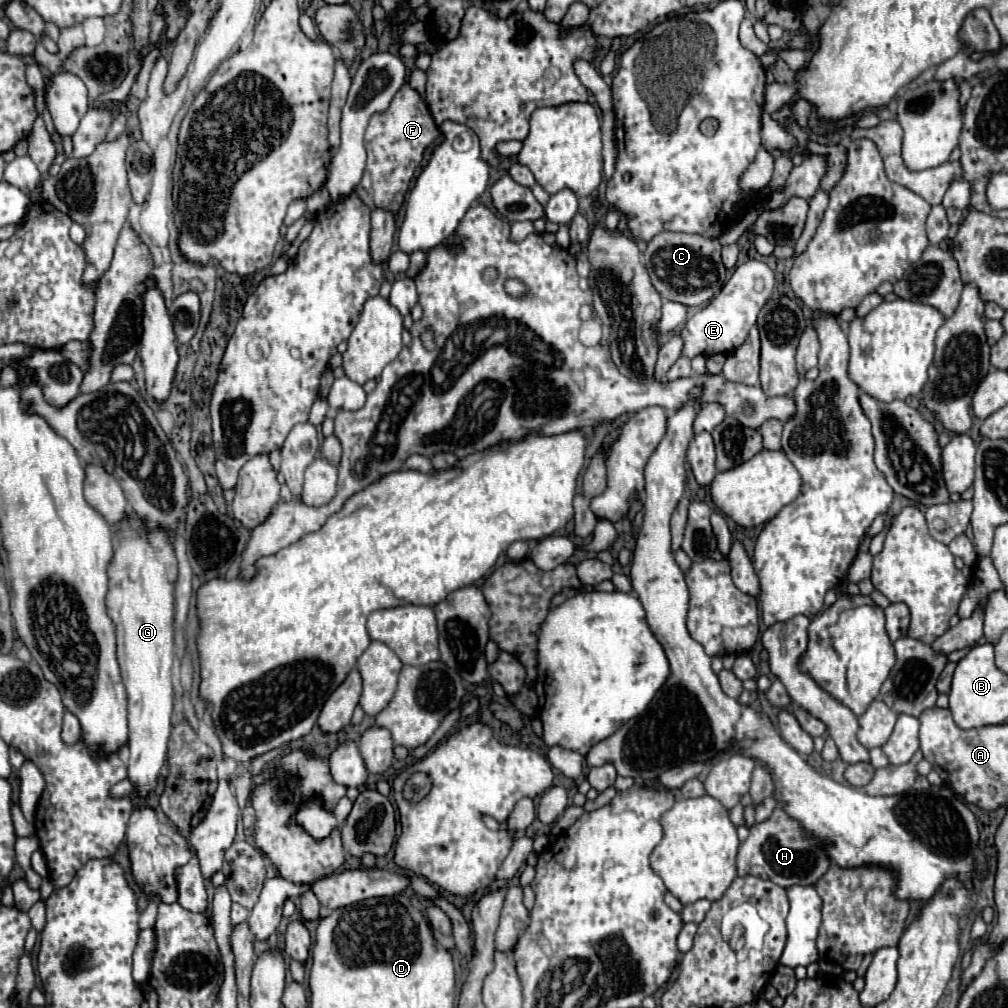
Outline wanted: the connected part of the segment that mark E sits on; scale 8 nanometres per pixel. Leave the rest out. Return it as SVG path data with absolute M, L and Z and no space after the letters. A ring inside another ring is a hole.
M752 259L752 261L738 265L734 275L730 277L730 281L722 287L722 291L708 305L704 305L696 313L692 313L688 317L688 321L684 323L684 327L680 331L680 337L684 341L682 355L686 355L688 359L692 359L696 355L712 357L716 353L728 355L734 349L738 349L746 341L750 327L756 325L756 317L758 317L760 309L772 297L774 285L776 285L776 277L764 261Z

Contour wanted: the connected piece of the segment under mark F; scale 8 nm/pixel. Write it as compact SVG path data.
M402 85L402 89L394 95L390 107L374 115L366 127L364 135L364 147L368 153L364 177L354 189L358 197L370 207L370 209L390 209L396 211L404 203L406 191L410 187L414 169L420 165L424 149L440 135L428 105L422 101L418 91L410 89L410 85Z

